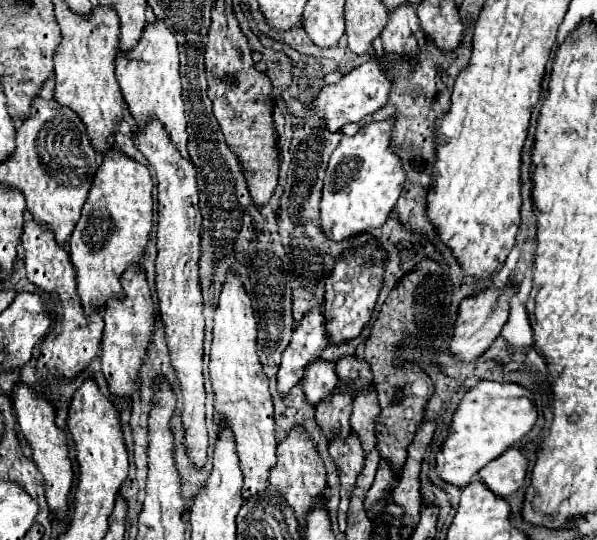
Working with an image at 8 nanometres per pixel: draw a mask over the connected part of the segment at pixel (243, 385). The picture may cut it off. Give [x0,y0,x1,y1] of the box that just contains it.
[208,275,276,501]

